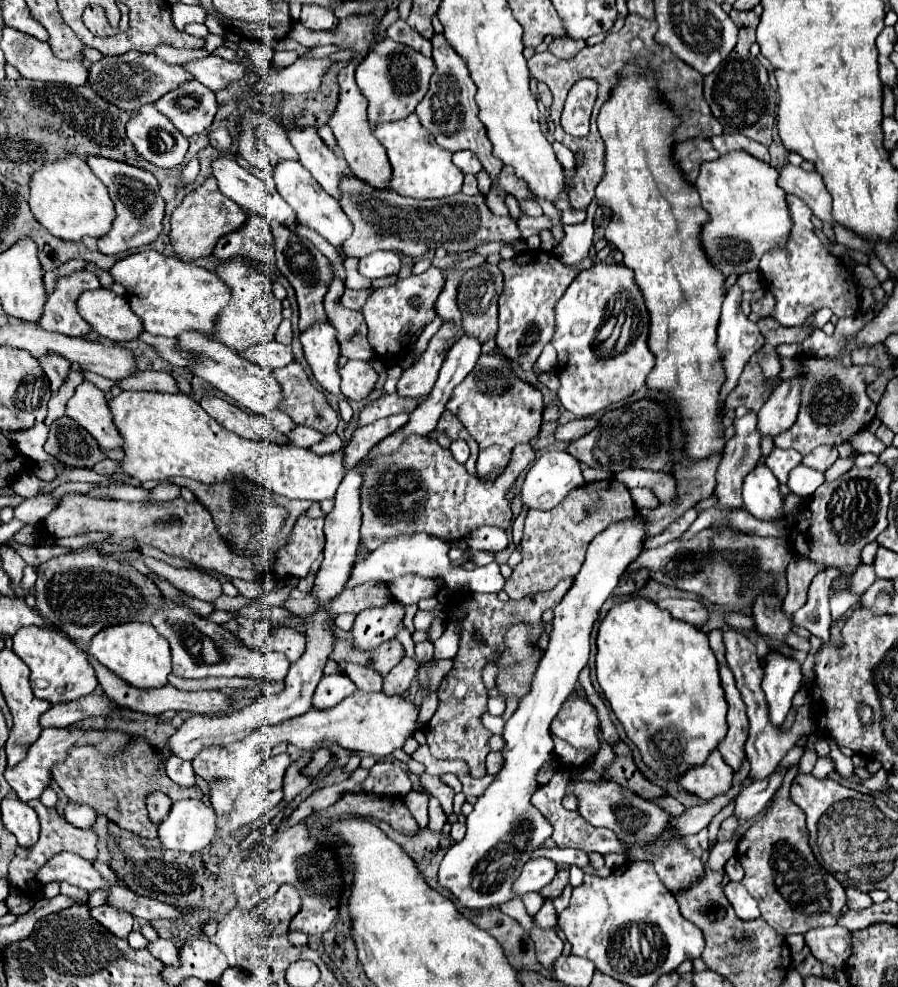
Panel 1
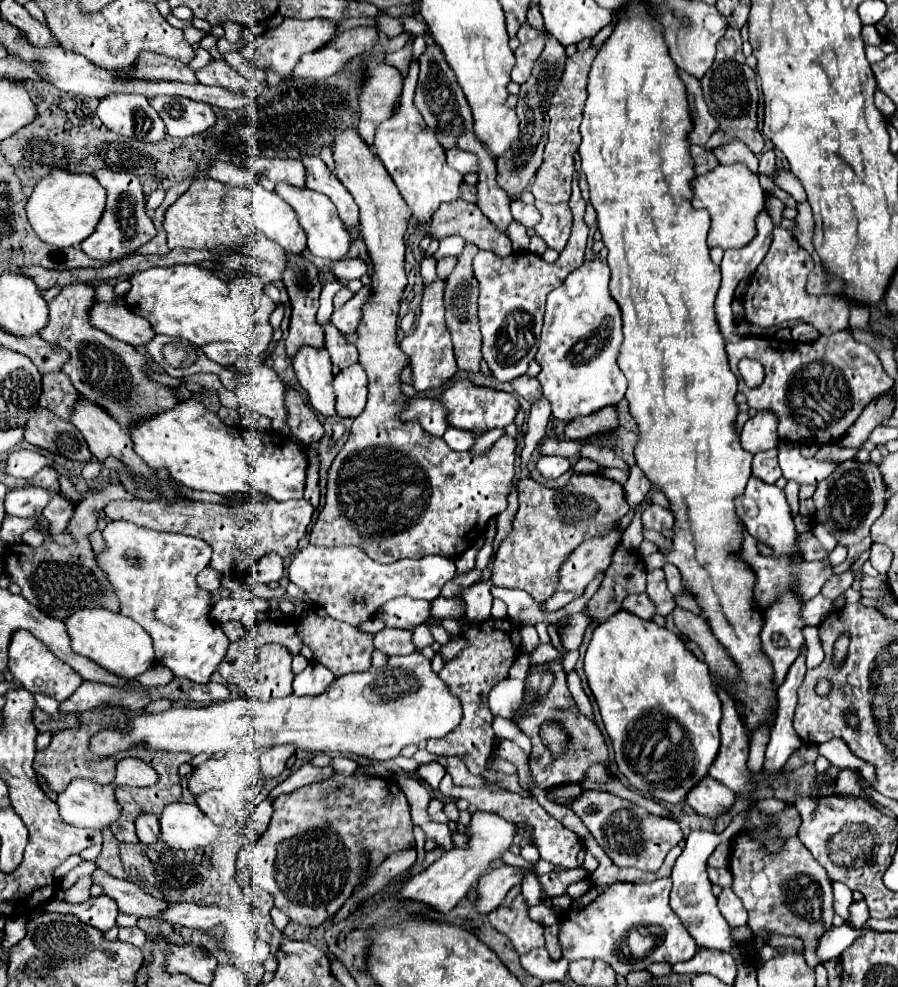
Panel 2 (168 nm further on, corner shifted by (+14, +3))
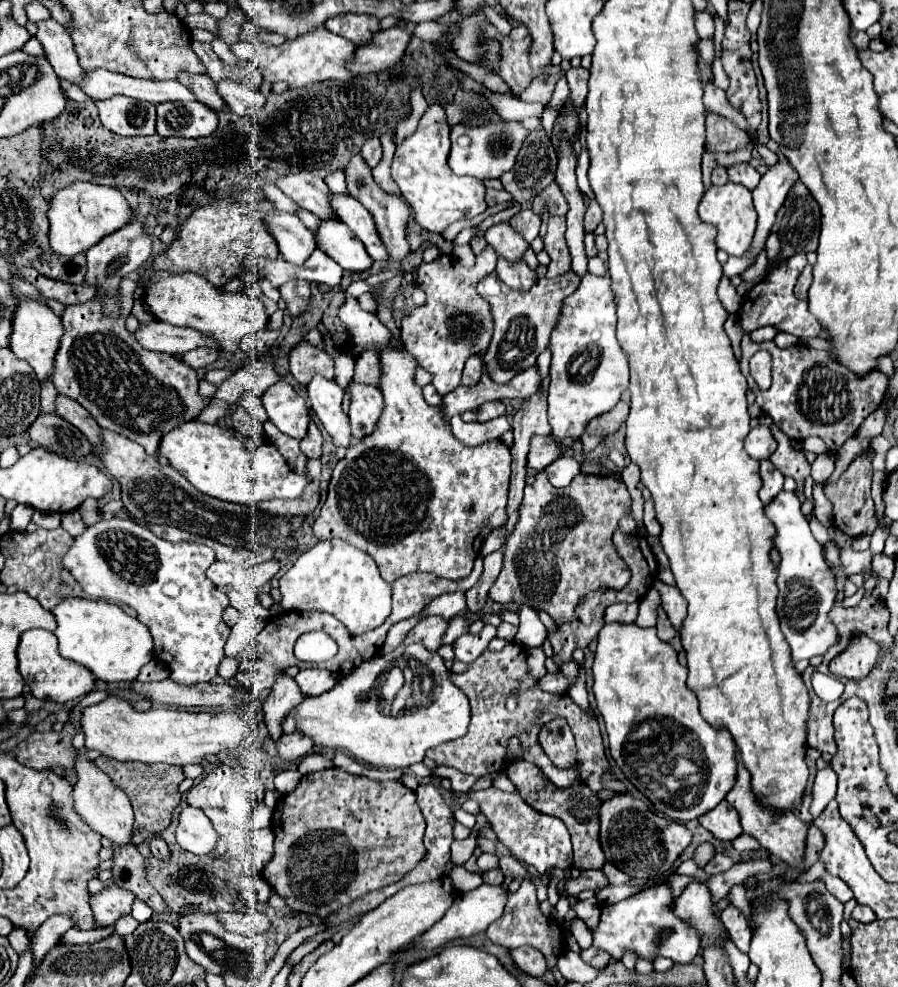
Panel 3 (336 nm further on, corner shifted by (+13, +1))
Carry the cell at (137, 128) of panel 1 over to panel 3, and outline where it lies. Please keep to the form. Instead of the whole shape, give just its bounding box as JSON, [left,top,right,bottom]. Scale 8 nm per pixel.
[95,96,155,136]

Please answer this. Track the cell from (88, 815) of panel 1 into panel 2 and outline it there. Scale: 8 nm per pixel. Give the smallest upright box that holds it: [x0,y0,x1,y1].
[56,780,120,830]

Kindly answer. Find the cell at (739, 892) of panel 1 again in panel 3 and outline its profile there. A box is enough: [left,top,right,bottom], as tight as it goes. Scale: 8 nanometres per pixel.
[721,906,751,954]

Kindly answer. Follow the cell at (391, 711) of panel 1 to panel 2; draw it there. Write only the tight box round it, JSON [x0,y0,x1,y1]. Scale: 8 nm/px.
[92,652,462,760]

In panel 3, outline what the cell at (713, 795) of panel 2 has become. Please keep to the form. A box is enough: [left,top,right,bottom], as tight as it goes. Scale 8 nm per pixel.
[699,802,743,842]

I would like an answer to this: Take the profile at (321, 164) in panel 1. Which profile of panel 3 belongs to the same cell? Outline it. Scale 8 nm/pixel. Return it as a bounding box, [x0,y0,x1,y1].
[331,194,389,262]

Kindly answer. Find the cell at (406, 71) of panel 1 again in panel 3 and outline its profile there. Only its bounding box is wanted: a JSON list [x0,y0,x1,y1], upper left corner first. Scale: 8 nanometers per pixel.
[361,138,381,168]

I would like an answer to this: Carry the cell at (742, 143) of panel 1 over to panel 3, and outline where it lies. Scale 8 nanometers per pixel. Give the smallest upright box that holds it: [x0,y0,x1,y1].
[727,164,761,190]

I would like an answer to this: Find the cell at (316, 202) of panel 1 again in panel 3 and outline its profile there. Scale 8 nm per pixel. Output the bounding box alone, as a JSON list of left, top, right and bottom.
[317,220,373,272]

